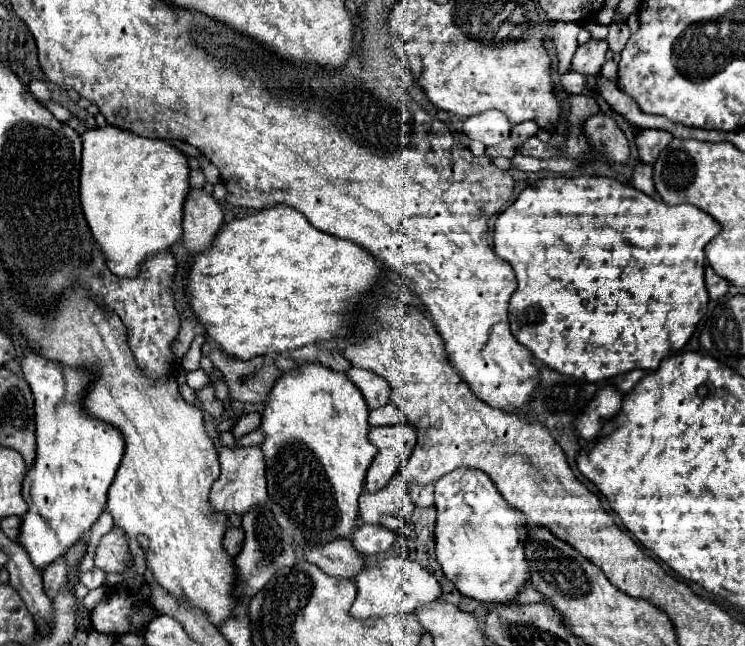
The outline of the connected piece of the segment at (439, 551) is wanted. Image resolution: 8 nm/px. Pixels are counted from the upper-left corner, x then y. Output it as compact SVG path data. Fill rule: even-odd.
M454 469L452 473L442 475L434 485L434 507L436 507L436 559L444 571L444 575L460 589L460 593L474 597L484 603L498 601L514 601L516 593L524 589L530 581L530 569L524 559L522 541L526 539L524 515L514 509L506 499L498 493L496 485L486 477L486 473L478 469Z

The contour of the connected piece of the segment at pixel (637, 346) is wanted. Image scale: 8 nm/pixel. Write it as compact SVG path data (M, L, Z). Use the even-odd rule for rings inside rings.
M548 177L534 185L528 185L518 199L498 215L496 227L494 227L494 251L498 257L508 261L516 273L518 289L510 299L508 315L510 315L510 327L514 337L532 351L536 359L546 363L550 369L576 377L586 381L604 381L618 377L622 373L628 373L632 369L646 369L654 371L658 369L660 361L676 353L686 345L686 341L692 337L696 323L704 317L708 307L708 291L704 285L704 247L714 239L714 235L720 231L720 225L700 211L694 205L676 205L670 207L660 199L648 197L642 191L624 185L610 177Z

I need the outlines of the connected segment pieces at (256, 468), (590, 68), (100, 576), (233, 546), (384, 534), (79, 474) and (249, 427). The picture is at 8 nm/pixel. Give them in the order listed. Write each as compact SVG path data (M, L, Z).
M222 447L220 455L220 477L212 485L210 491L210 507L216 513L224 513L226 517L232 515L246 515L250 509L266 503L268 493L266 493L266 475L264 475L264 455L260 447L236 447L228 449Z
M590 39L586 45L580 45L576 49L570 69L580 73L580 75L594 77L596 73L600 73L600 67L606 61L606 51L608 51L608 43L606 41Z
M90 569L90 571L84 571L80 573L80 583L86 585L88 589L96 589L96 587L102 587L106 581L106 573L102 569Z
M228 529L226 535L224 535L224 549L230 557L236 557L238 555L238 545L242 545L242 539L244 539L244 531L242 529Z
M360 525L352 535L352 545L360 555L368 557L388 551L396 537L394 531L388 531L382 525Z
M26 351L22 361L22 371L26 381L30 383L34 405L36 405L36 459L24 477L24 501L28 503L28 511L22 517L18 543L26 549L36 569L44 571L50 563L64 557L66 551L76 545L98 521L98 517L106 509L108 487L114 481L116 469L124 455L124 441L118 429L104 425L102 421L84 413L80 401L82 391L90 381L90 375L70 369L60 369L58 363L38 357L34 351Z
M246 413L246 415L242 415L238 421L236 421L236 425L234 425L234 429L232 429L232 433L234 433L234 437L236 439L240 439L244 433L250 433L250 431L256 431L260 427L260 413Z

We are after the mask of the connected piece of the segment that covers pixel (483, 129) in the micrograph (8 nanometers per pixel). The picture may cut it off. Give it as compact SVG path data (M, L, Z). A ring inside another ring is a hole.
M486 111L464 121L464 135L484 143L486 147L500 145L504 139L508 139L510 129L512 123L498 111Z

